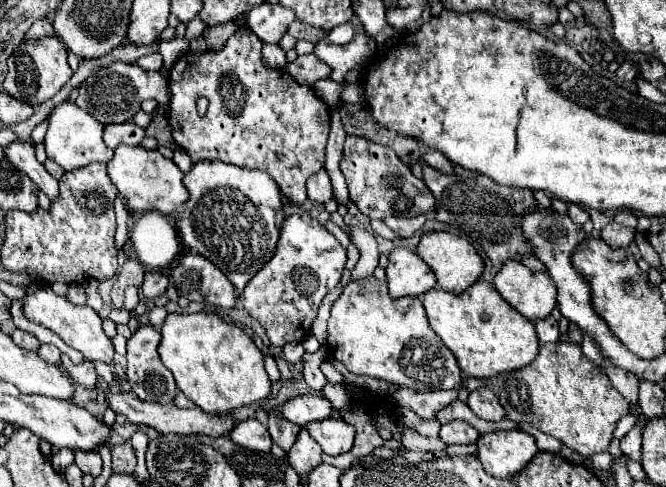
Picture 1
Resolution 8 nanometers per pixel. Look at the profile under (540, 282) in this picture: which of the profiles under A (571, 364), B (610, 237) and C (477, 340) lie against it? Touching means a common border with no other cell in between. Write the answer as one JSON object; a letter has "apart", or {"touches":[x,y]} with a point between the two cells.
{"A":"apart","B":"apart","C":{"touches":[510,305]}}

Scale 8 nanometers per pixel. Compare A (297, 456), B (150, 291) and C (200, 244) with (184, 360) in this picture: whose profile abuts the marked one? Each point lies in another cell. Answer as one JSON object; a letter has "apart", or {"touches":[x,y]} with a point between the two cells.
{"A":"apart","B":"apart","C":"apart"}

